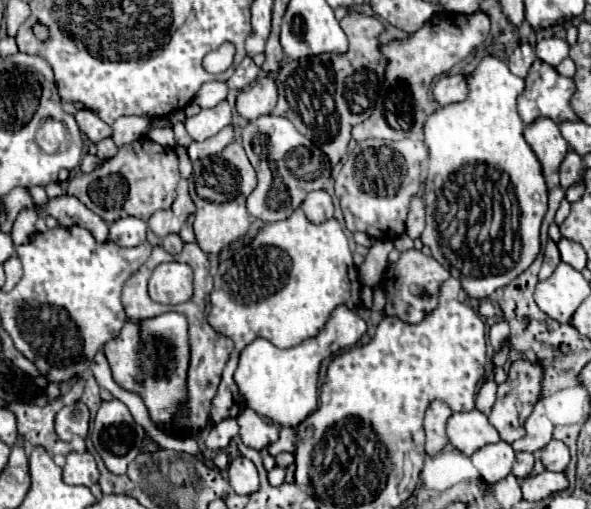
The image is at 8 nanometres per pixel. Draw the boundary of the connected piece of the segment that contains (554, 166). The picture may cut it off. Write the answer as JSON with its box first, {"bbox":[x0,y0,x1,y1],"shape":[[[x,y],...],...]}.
{"bbox":[524,116,568,176],"shape":[[[544,116],[536,118],[526,126],[524,138],[536,152],[538,160],[542,162],[544,176],[548,176],[550,172],[556,172],[568,152],[568,142],[562,138],[558,124]]]}

